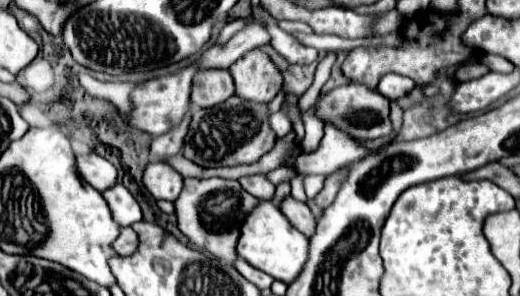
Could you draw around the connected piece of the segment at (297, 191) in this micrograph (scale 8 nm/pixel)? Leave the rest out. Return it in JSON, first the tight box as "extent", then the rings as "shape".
{"extent":[291,174,307,202],"shape":[[[297,174],[297,176],[291,180],[291,196],[305,202],[307,196],[305,196],[305,190],[303,190],[303,178],[305,178],[305,174]]]}

